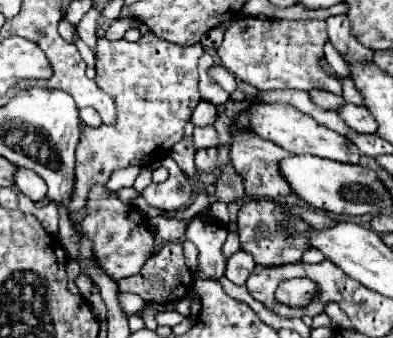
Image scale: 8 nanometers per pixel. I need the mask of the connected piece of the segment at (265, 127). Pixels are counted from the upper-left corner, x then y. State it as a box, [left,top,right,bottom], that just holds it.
[249,102,361,164]

